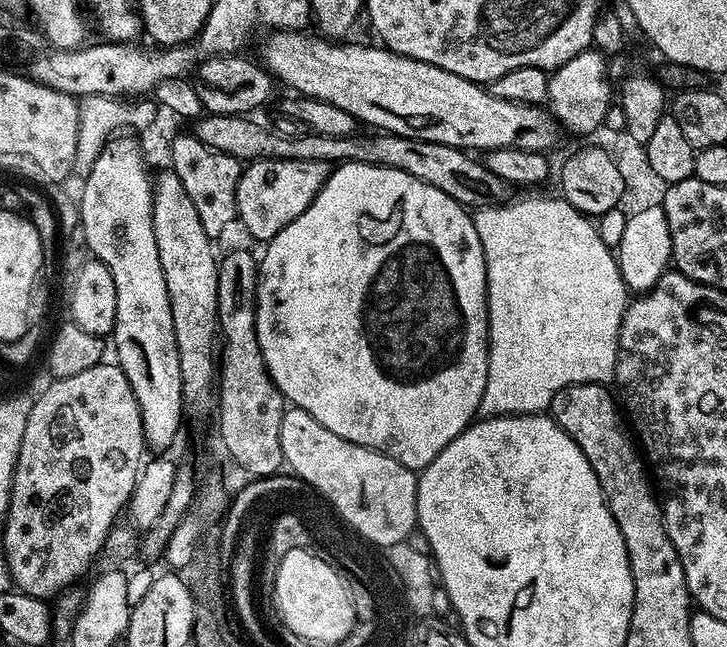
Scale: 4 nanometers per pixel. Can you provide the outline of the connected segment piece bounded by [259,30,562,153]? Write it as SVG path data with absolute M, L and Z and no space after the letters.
M304 30L273 31L259 59L281 85L293 88L293 93L330 102L338 106L338 110L346 110L346 114L353 116L361 125L373 124L373 129L392 132L396 136L438 142L442 146L454 146L461 150L480 148L484 152L495 148L513 148L547 153L548 148L554 147L556 139L562 136L551 112L543 107L498 98L483 84L475 84L458 74L450 74L450 70L391 52L383 46L367 48L364 44L344 44L348 42L333 42L316 34L308 34Z

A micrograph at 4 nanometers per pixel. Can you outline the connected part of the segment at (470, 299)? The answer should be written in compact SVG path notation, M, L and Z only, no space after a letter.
M340 162L328 173L328 180L320 188L319 194L310 202L310 206L294 222L290 222L278 233L273 240L267 241L264 257L258 260L258 279L256 282L256 329L258 330L258 346L262 350L262 358L266 362L266 370L270 378L278 386L285 401L289 405L305 408L326 430L338 434L338 438L346 438L350 442L360 444L364 448L372 448L375 452L384 452L400 464L404 464L413 470L422 470L443 450L458 434L463 432L469 424L477 419L480 403L482 402L482 390L486 390L486 374L488 373L488 279L486 278L486 262L484 261L484 247L478 238L478 230L472 221L473 213L465 205L459 204L450 194L438 190L438 186L430 186L414 174L406 174L400 168L383 168L380 164L349 164Z

